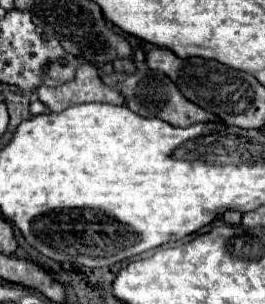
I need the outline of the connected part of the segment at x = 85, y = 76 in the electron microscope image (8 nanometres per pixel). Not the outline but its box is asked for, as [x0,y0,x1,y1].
[39,63,125,111]

